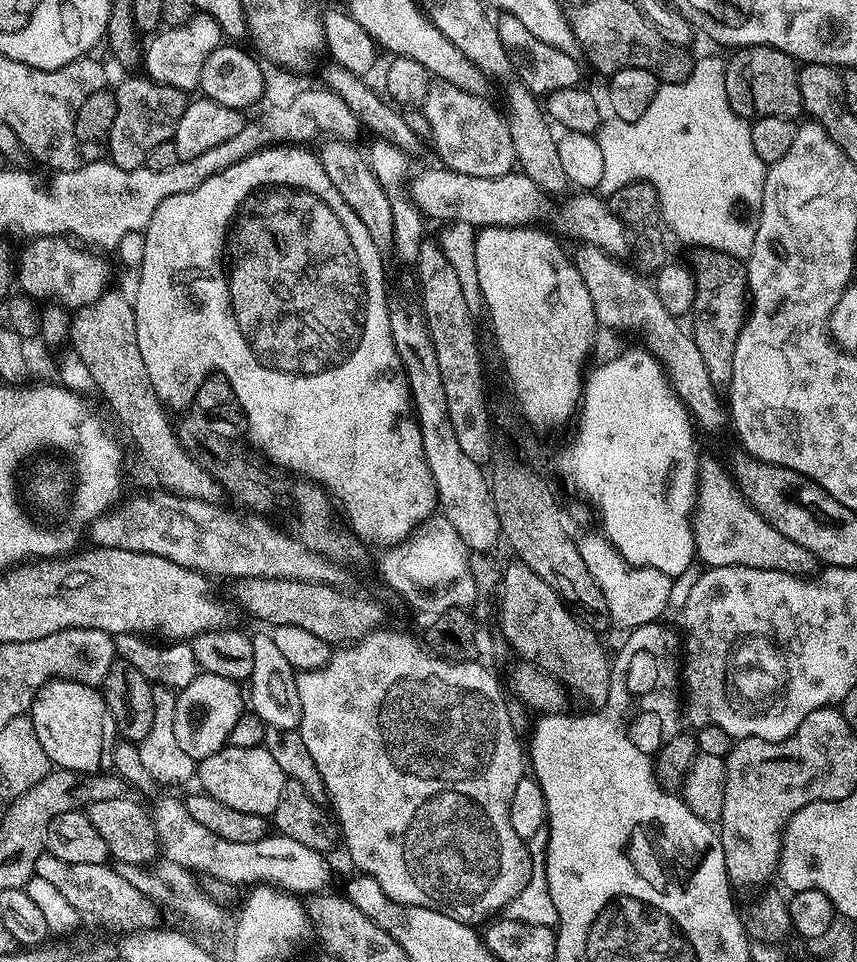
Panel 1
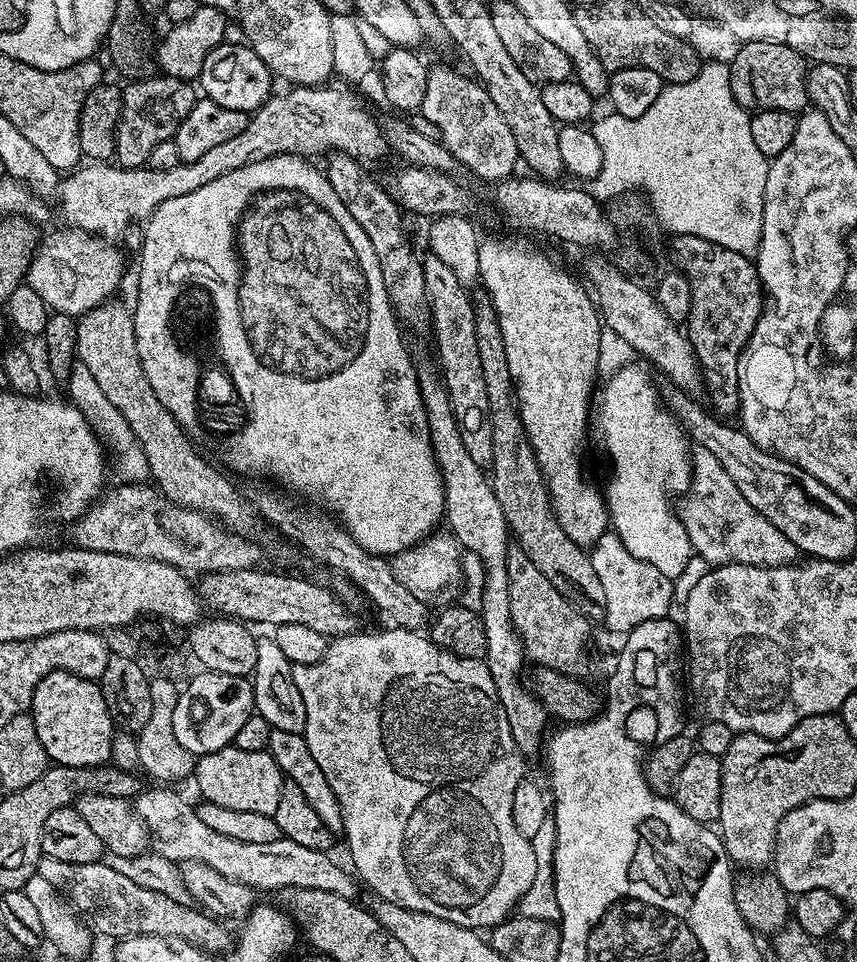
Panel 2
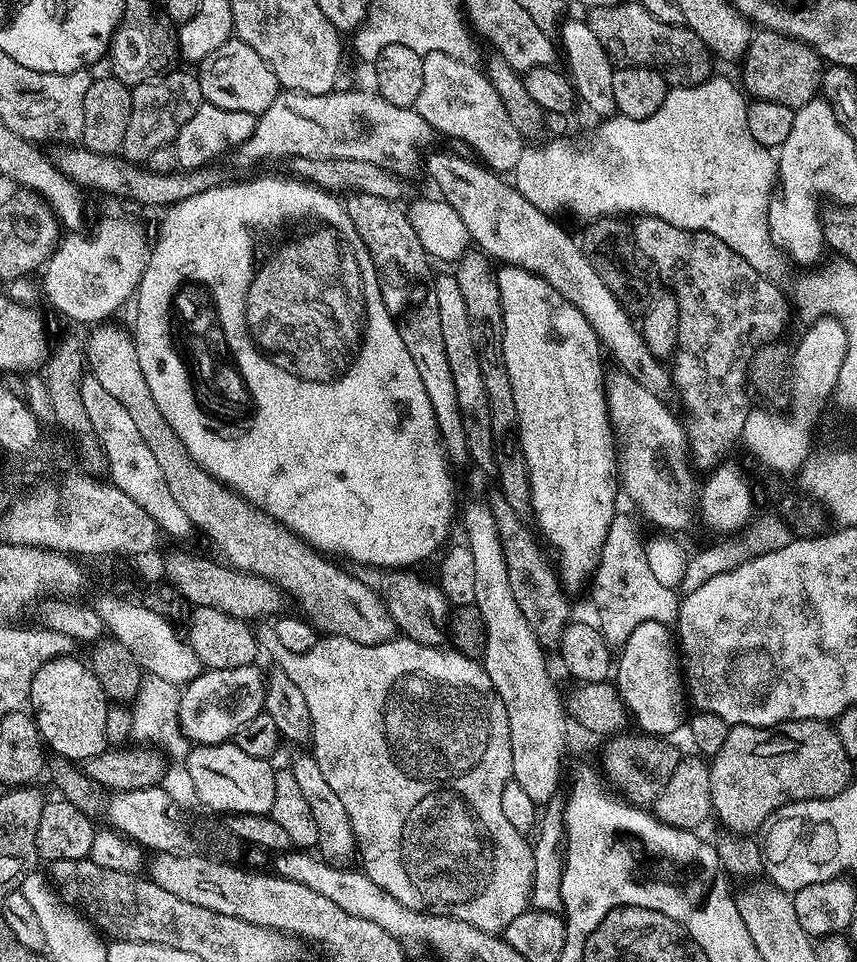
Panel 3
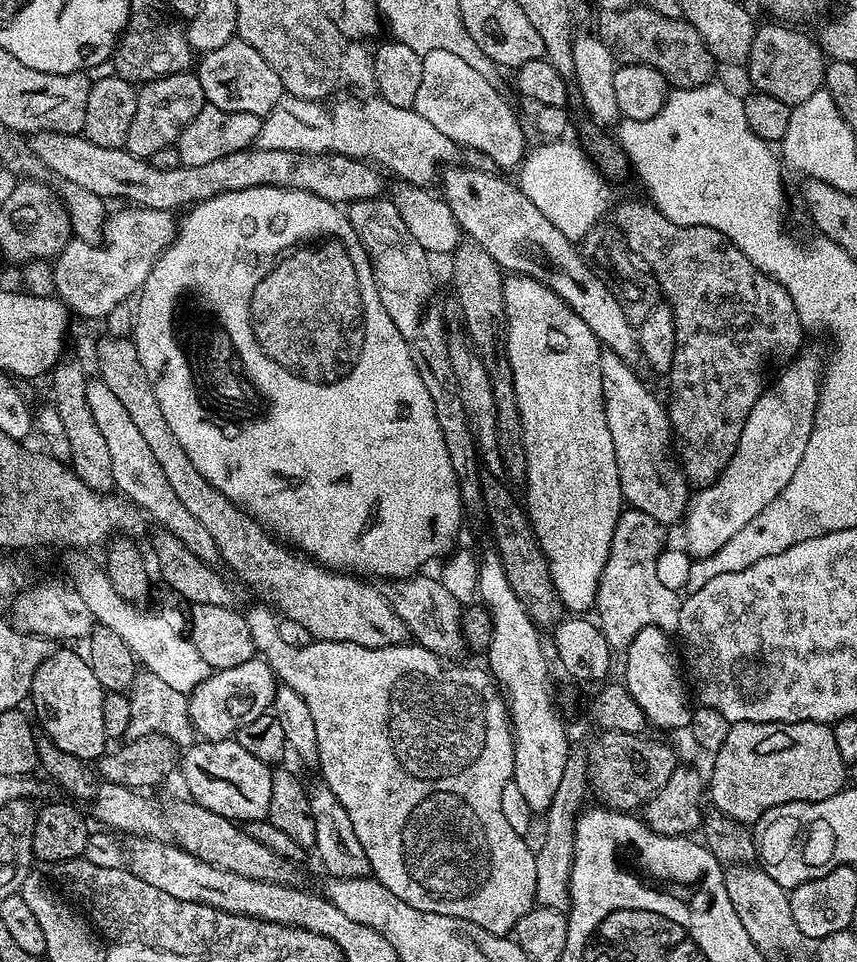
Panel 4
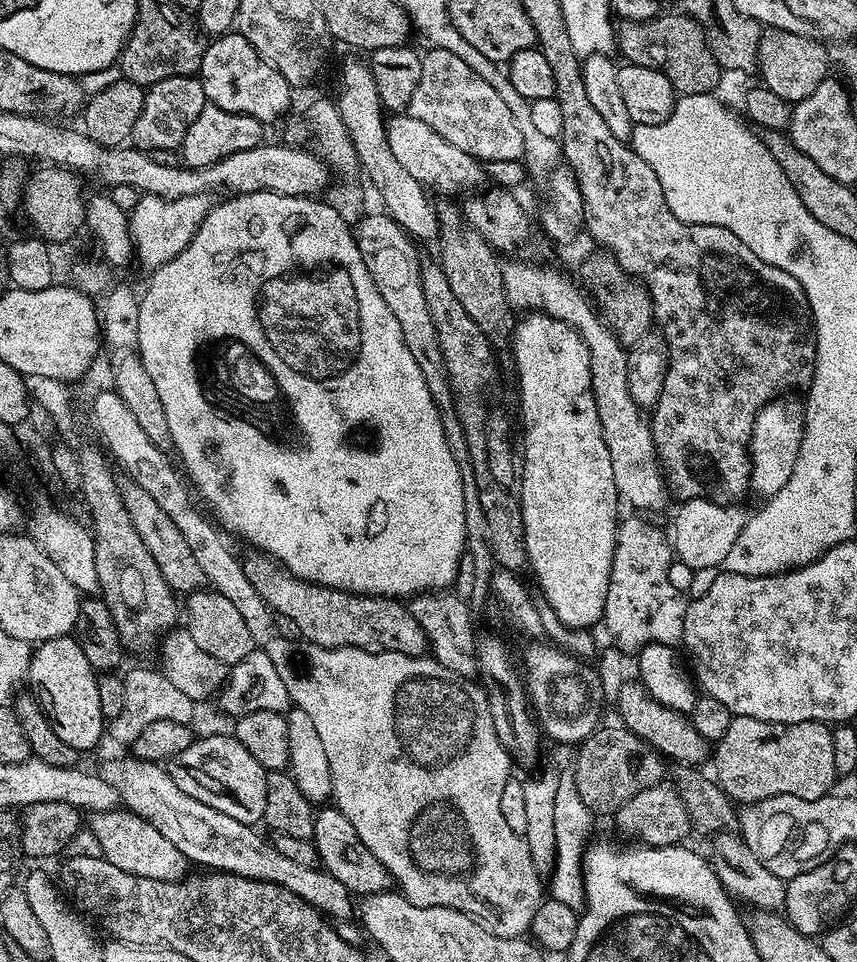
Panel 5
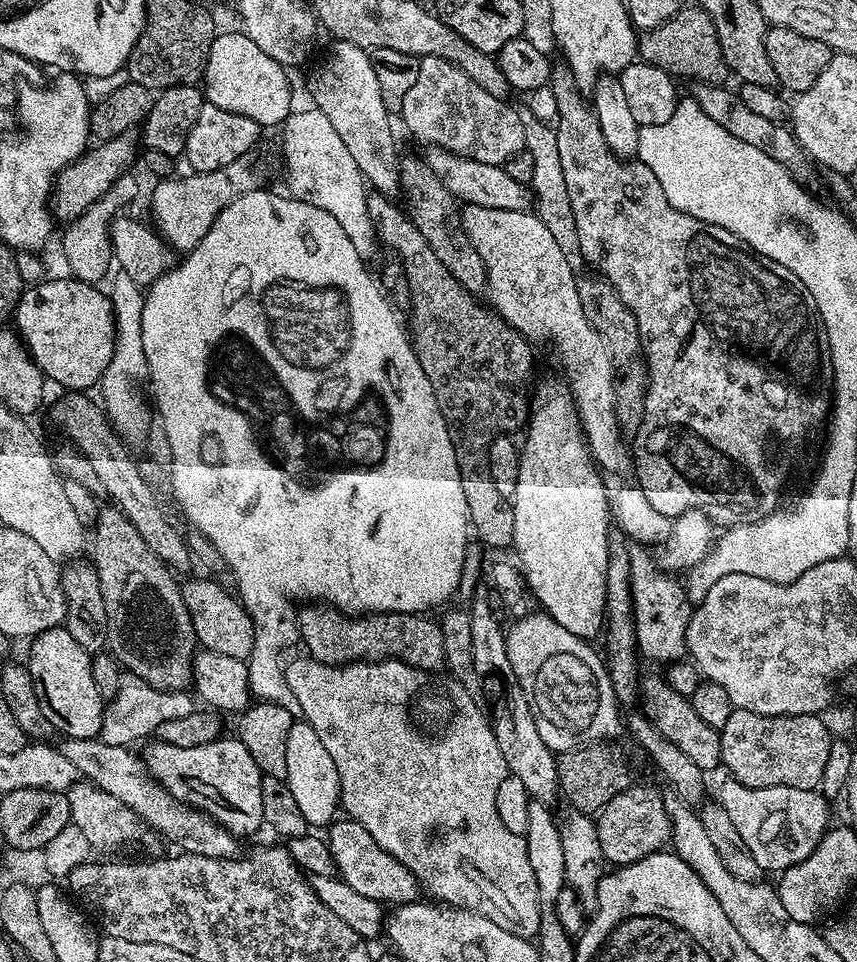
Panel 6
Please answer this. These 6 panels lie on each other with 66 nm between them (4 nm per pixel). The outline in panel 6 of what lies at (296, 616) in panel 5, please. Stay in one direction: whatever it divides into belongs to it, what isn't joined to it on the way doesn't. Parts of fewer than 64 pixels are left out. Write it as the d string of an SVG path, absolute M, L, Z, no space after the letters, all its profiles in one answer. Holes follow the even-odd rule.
M312 602L298 612L299 639L308 647L307 655L320 664L345 665L353 662L401 660L415 668L436 674L445 667L443 630L424 614L386 612L345 614L323 602Z

